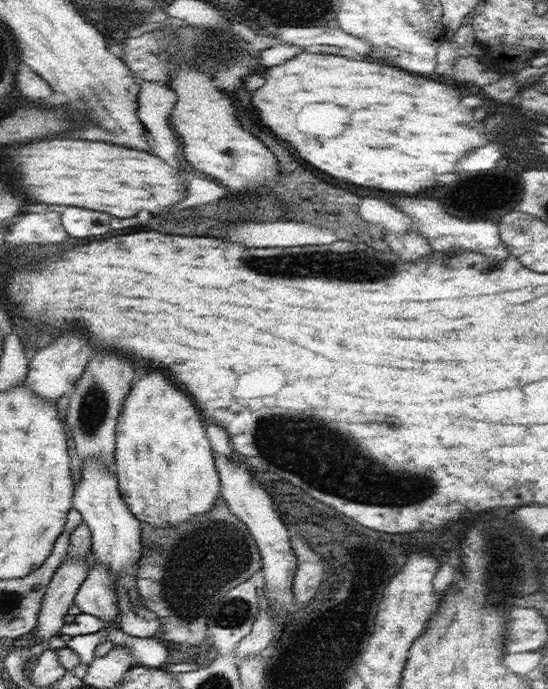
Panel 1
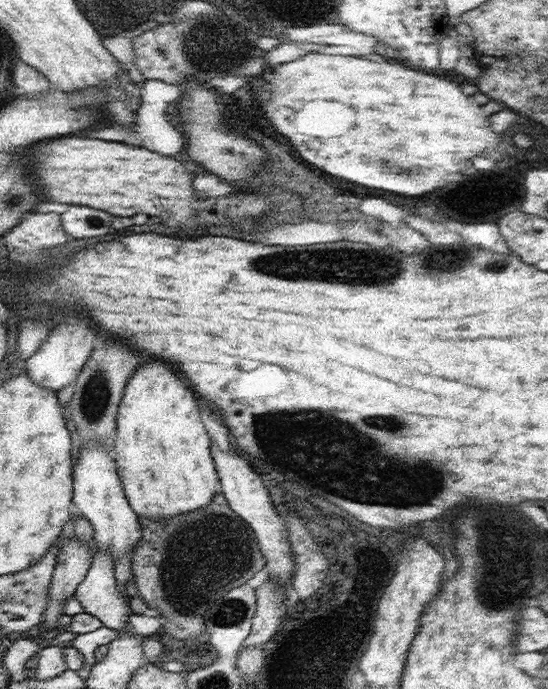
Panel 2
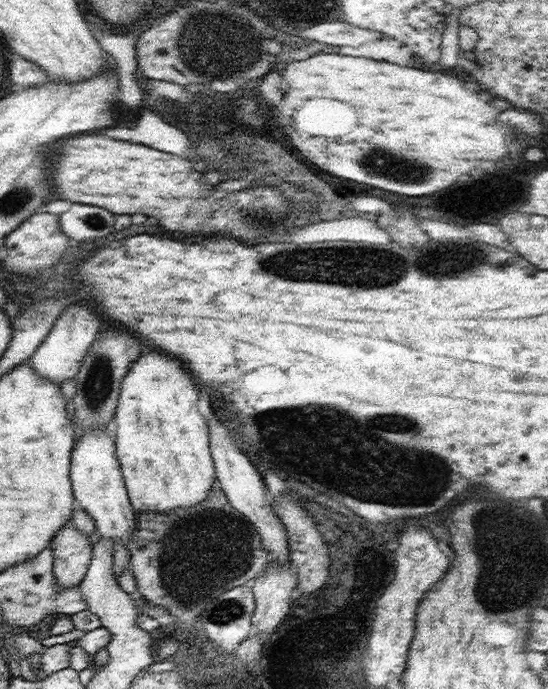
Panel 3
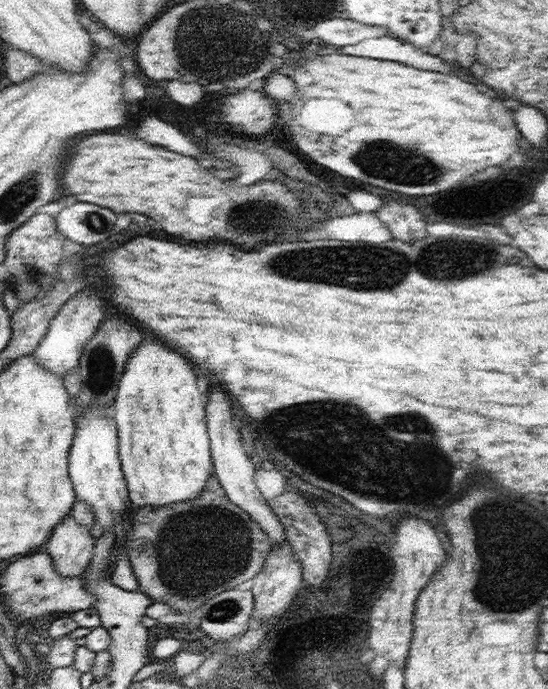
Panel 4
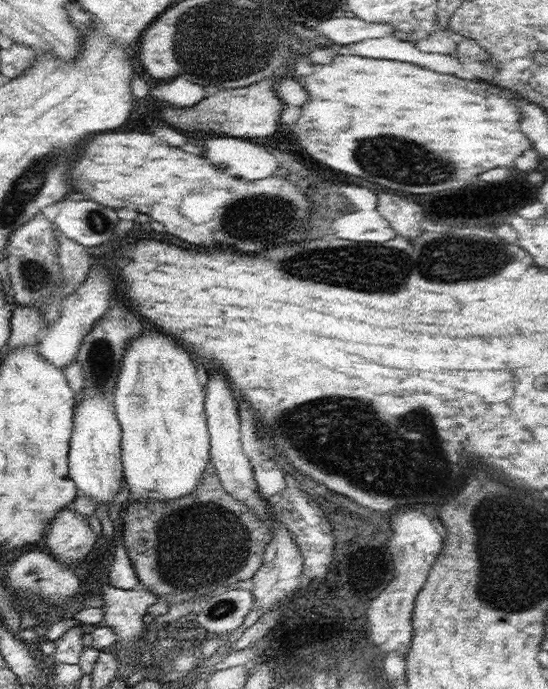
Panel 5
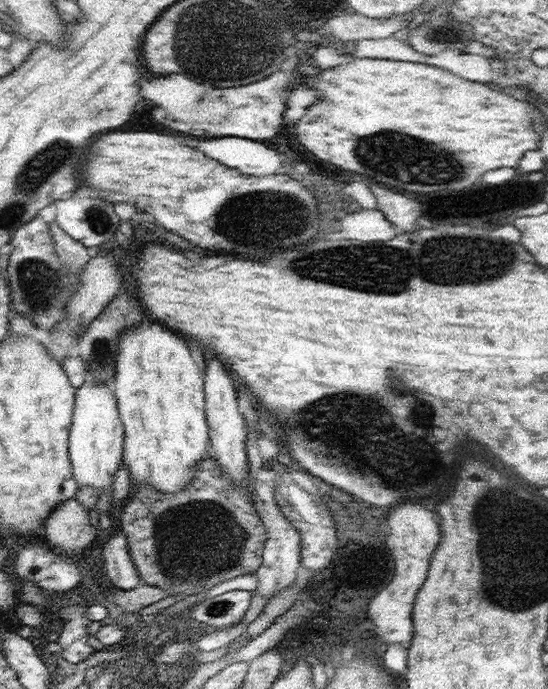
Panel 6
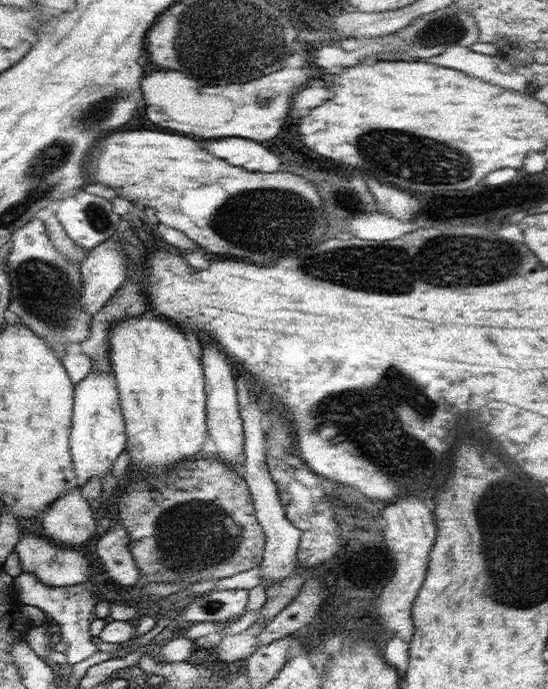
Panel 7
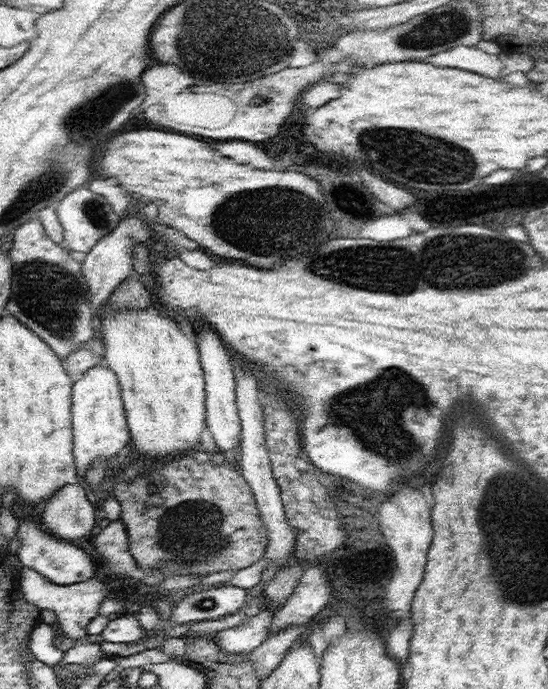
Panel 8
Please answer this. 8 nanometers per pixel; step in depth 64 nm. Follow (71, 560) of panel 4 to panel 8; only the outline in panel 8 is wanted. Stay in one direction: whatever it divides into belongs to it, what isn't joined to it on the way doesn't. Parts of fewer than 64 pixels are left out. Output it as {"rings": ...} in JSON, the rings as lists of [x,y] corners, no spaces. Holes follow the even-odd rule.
{"rings":[[[79,483],[58,488],[42,514],[42,527],[59,539],[73,542],[90,534],[96,524],[95,507]]]}

